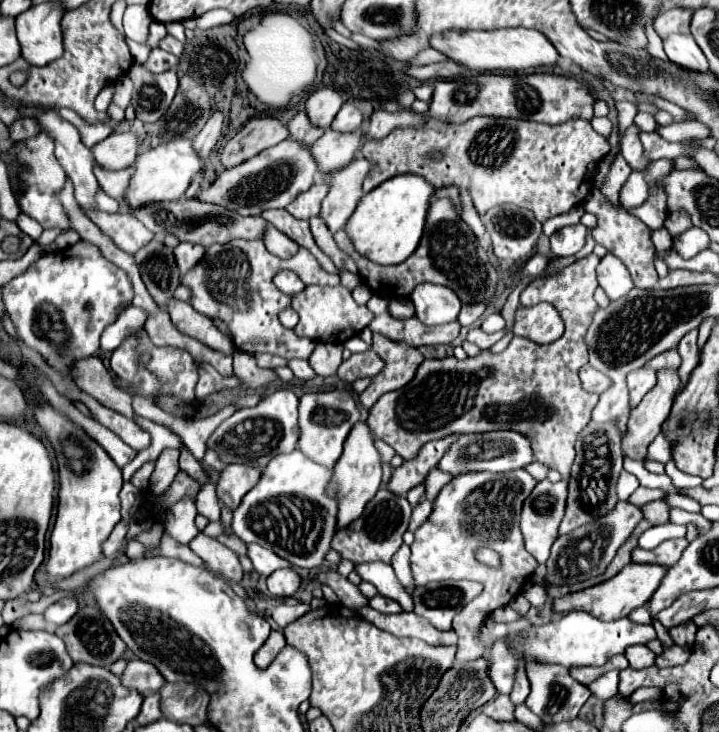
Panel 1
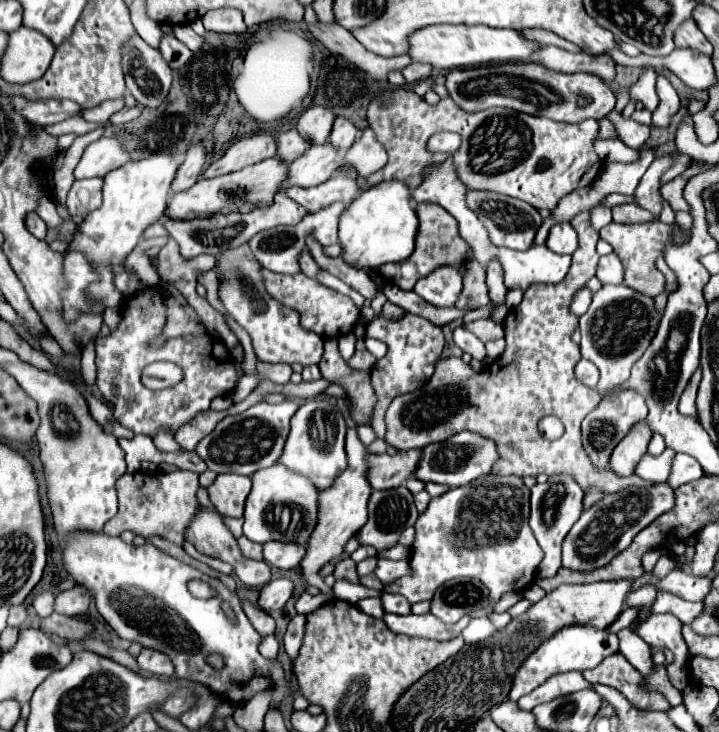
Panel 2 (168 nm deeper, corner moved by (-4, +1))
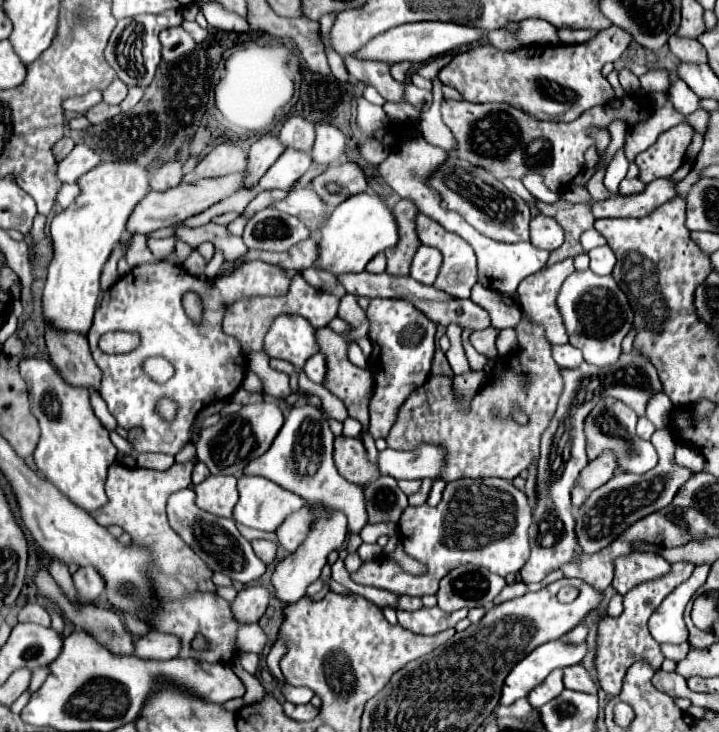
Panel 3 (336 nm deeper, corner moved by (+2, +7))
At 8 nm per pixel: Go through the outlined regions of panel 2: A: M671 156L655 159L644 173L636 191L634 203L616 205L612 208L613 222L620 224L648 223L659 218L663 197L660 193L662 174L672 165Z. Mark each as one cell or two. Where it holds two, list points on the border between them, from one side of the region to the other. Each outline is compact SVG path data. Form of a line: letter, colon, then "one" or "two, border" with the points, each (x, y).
A: two, border (634, 202), (647, 208), (657, 218)

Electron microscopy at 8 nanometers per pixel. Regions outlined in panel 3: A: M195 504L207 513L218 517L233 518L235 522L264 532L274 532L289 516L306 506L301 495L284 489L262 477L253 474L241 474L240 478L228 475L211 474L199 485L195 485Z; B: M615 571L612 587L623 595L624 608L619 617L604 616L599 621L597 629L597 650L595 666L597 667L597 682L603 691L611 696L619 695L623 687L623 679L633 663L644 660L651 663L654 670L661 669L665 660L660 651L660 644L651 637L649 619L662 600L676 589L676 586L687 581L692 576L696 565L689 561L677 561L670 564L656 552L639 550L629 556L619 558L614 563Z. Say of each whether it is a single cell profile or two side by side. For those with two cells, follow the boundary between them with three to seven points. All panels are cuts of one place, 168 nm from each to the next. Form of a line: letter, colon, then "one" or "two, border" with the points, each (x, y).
A: two, border (237, 478), (238, 498), (232, 509), (233, 517)
B: two, border (671, 564), (666, 574), (637, 584), (623, 596)

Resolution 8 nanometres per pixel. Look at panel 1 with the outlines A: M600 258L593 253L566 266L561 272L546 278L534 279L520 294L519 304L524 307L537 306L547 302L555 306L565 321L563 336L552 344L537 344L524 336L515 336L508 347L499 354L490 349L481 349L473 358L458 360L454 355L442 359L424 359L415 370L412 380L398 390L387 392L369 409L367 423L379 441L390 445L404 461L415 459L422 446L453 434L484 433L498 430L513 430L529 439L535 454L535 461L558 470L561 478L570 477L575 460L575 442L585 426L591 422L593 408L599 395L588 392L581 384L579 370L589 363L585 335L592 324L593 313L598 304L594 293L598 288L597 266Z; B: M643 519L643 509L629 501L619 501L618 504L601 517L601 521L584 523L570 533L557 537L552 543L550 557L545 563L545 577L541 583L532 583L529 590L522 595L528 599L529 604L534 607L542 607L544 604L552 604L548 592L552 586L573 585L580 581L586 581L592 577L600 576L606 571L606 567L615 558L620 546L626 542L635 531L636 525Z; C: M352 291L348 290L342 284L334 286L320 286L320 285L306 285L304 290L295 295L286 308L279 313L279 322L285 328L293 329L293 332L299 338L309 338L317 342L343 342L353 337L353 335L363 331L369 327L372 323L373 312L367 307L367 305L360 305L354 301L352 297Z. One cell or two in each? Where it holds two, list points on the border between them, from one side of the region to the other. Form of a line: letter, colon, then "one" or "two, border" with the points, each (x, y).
A: one
B: one
C: two, border (289, 303), (298, 316), (298, 321), (293, 328)

